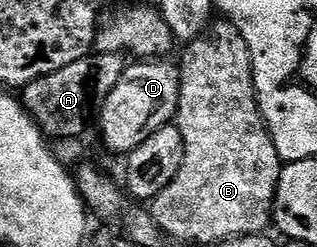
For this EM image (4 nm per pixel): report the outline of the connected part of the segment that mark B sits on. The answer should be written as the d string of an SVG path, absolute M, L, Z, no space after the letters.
M219 17L208 23L206 31L188 42L182 49L184 49L183 60L178 60L177 63L180 73L180 99L173 123L179 127L181 137L184 138L185 157L181 169L177 169L177 177L173 181L169 181L169 185L165 185L165 189L161 189L161 193L156 199L150 200L151 216L157 221L164 221L163 219L259 219L261 226L270 228L273 223L275 190L285 164L277 153L277 145L273 145L273 137L267 131L263 118L259 116L249 45L245 45L245 37L241 37L239 30L228 19Z

